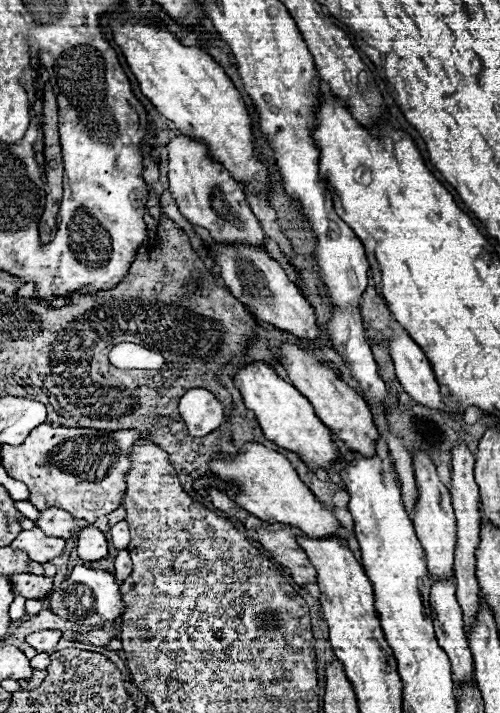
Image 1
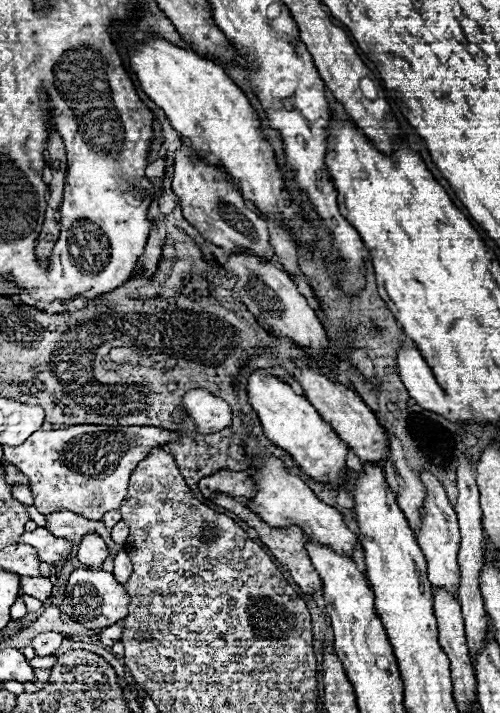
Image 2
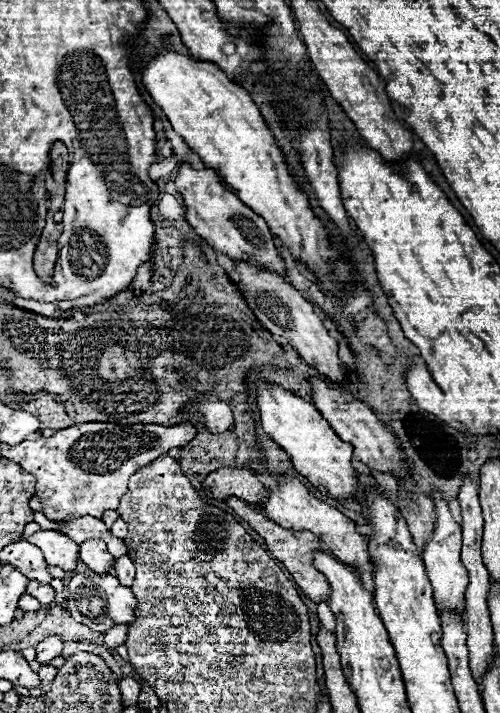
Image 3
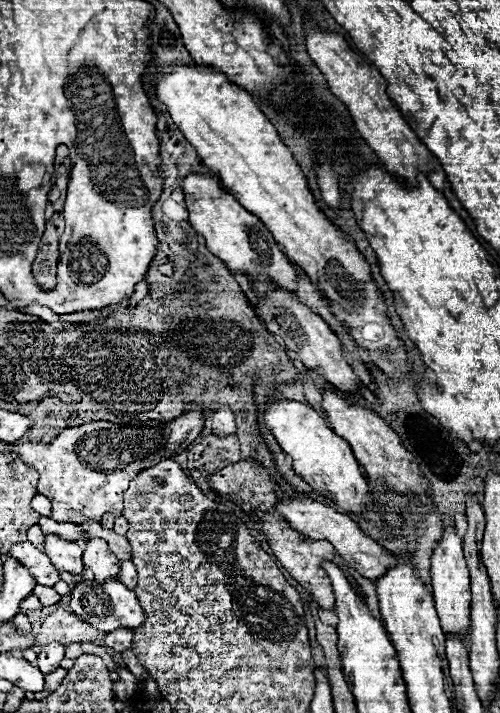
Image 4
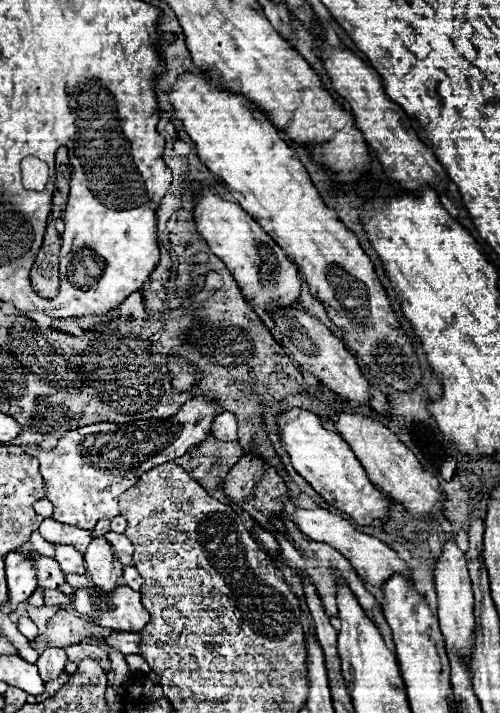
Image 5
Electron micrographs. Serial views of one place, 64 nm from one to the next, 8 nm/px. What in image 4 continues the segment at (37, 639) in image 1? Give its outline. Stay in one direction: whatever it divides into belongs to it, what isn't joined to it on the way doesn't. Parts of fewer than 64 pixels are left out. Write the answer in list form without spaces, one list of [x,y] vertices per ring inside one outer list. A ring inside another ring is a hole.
[[[50,642],[50,644],[40,646],[40,652],[38,652],[38,668],[40,668],[40,672],[56,670],[62,658],[64,658],[64,646],[60,642]]]

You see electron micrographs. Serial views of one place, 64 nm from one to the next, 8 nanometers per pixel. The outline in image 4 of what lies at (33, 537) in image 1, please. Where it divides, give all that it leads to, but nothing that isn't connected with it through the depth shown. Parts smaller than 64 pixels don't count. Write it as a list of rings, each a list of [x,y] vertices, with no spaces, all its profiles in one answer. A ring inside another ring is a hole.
[[[46,534],[44,536],[44,552],[58,570],[64,570],[70,574],[80,574],[84,568],[82,546],[78,542],[64,540],[56,534]]]

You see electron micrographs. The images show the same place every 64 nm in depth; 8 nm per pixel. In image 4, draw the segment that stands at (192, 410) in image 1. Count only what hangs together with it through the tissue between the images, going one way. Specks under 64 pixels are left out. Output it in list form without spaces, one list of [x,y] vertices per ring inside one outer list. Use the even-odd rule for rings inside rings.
[[[224,406],[212,410],[212,414],[210,414],[210,428],[212,428],[212,432],[216,432],[216,436],[234,434],[236,432],[234,414],[228,408],[224,408]]]

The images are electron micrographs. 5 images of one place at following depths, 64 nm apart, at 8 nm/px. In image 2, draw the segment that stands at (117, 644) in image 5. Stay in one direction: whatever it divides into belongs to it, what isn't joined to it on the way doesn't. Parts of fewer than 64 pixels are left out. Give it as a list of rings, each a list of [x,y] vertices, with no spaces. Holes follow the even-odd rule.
[[[112,624],[108,628],[100,630],[100,644],[104,646],[112,646],[114,642],[118,642],[122,636],[122,624]]]

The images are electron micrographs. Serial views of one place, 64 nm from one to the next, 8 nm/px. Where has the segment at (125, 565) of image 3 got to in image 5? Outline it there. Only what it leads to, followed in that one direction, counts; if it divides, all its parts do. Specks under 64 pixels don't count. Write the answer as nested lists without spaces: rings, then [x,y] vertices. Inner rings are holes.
[[[124,566],[124,574],[122,574],[122,578],[124,578],[126,586],[130,586],[130,588],[136,588],[136,590],[140,590],[142,578],[138,576],[138,572],[136,572],[136,568],[134,568],[134,566]]]

